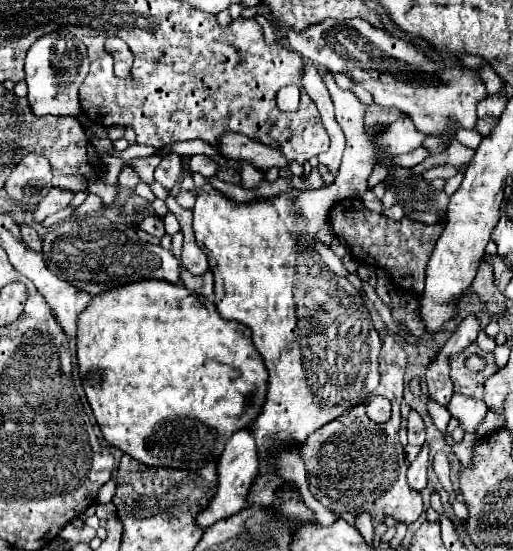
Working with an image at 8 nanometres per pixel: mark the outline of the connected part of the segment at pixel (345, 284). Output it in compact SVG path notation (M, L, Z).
M328 71L324 75L324 83L330 91L336 121L346 135L346 149L342 157L338 177L332 185L320 189L290 189L280 193L278 197L266 201L252 201L252 203L236 203L226 199L220 191L212 189L210 193L200 191L194 205L194 233L198 247L206 253L210 269L214 273L214 301L216 309L224 319L238 321L246 325L252 333L252 343L256 351L262 355L264 365L268 369L268 393L262 405L262 413L258 419L248 427L254 435L260 455L260 471L258 479L250 487L250 495L246 499L246 507L258 505L264 509L272 509L276 503L278 491L288 485L280 479L274 469L278 461L278 451L274 445L278 441L292 441L296 447L308 439L308 435L328 421L338 419L348 409L366 403L370 393L378 387L380 373L378 373L378 355L380 355L380 335L372 325L370 313L364 305L364 299L354 289L354 285L336 273L328 271L322 261L312 259L310 245L314 241L314 233L326 225L328 209L346 197L362 197L368 191L368 177L376 163L388 155L402 155L414 151L426 139L424 133L416 131L412 119L398 119L392 125L386 125L376 135L368 135L364 131L364 111L366 105L358 101L358 97L350 91L342 91L334 75Z

